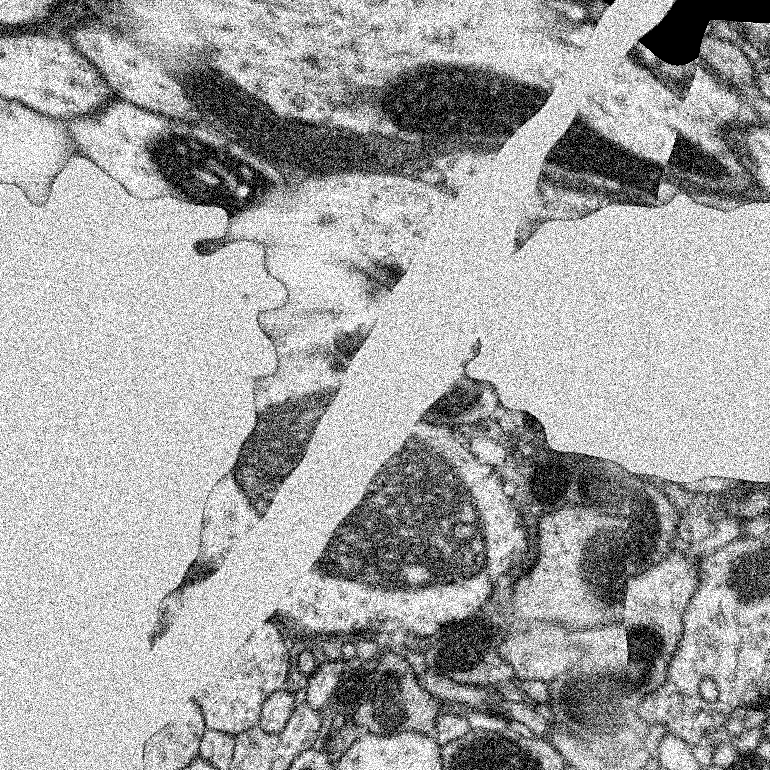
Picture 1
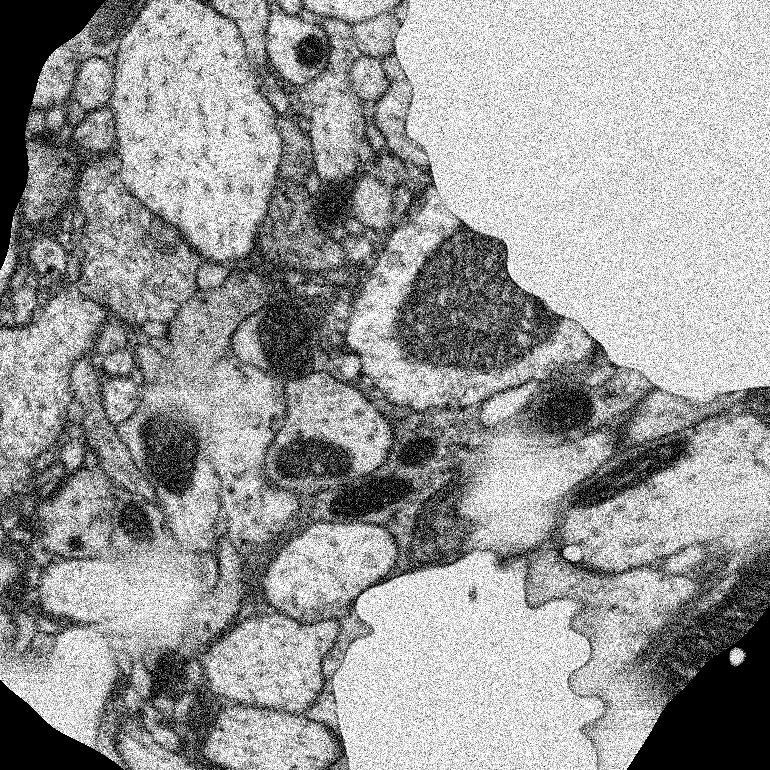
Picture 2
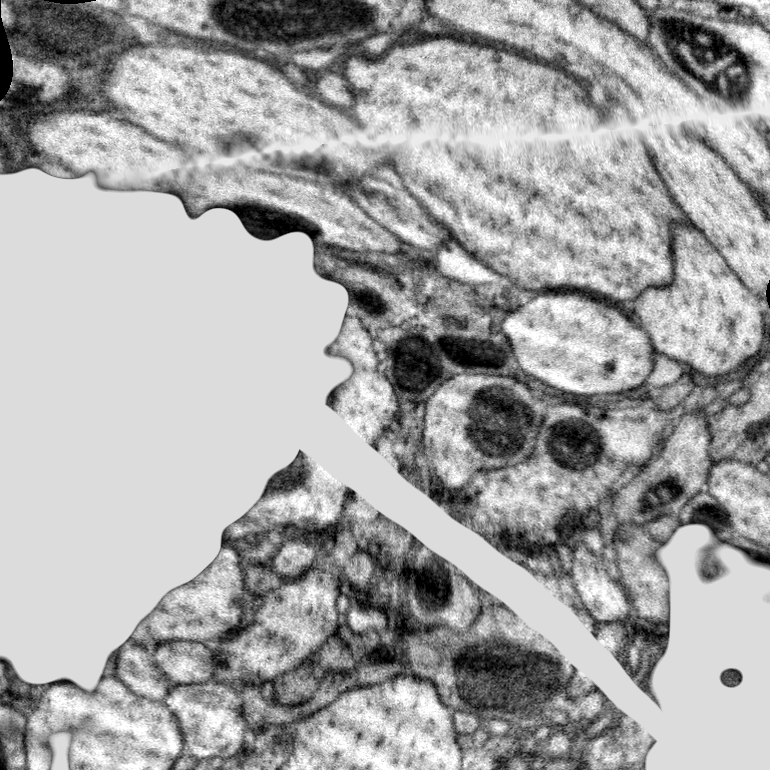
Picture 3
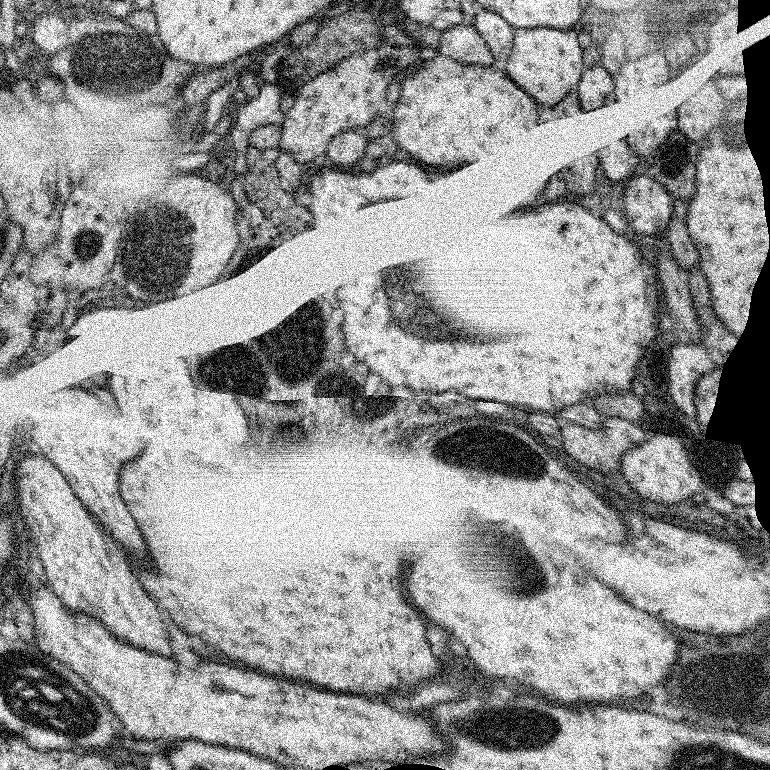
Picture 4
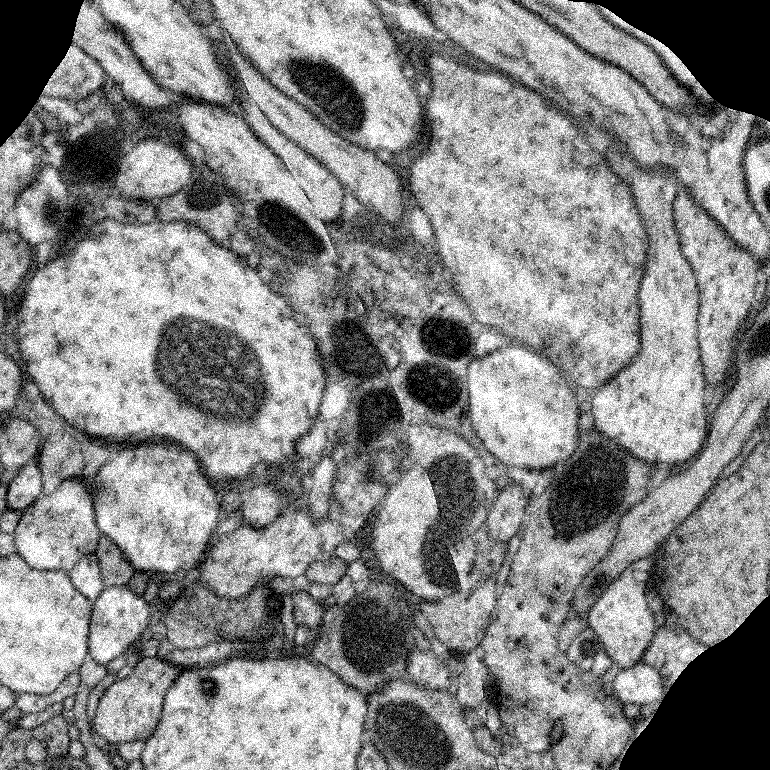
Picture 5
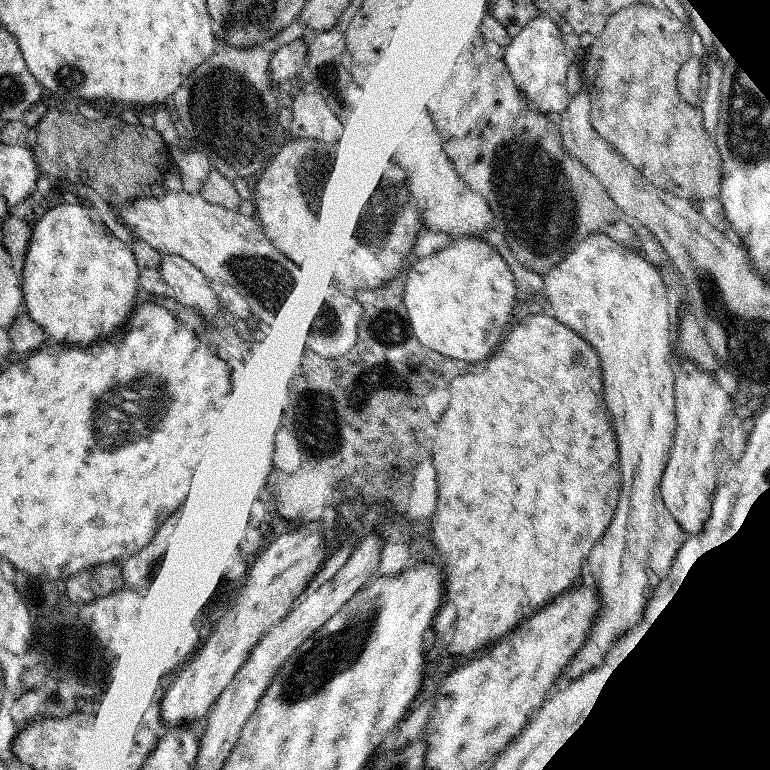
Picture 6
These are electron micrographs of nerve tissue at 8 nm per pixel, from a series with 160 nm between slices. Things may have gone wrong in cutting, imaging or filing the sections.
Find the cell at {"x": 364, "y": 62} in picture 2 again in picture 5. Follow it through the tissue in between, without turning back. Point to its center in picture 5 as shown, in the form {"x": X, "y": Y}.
{"x": 118, "y": 570}

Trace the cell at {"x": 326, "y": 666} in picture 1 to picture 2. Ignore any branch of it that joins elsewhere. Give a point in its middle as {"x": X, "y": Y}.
{"x": 372, "y": 203}

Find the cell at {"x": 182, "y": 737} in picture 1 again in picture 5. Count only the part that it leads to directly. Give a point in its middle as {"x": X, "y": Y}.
{"x": 55, "y": 532}

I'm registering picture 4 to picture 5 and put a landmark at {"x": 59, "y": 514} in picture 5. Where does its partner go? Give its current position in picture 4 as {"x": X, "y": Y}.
{"x": 539, "y": 86}

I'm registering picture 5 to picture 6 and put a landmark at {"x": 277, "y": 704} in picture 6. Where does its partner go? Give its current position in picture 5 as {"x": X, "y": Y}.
{"x": 263, "y": 36}

